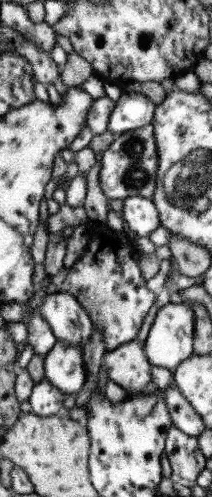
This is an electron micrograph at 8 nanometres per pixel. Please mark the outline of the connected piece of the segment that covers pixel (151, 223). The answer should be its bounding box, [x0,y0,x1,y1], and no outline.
[122,196,161,237]

